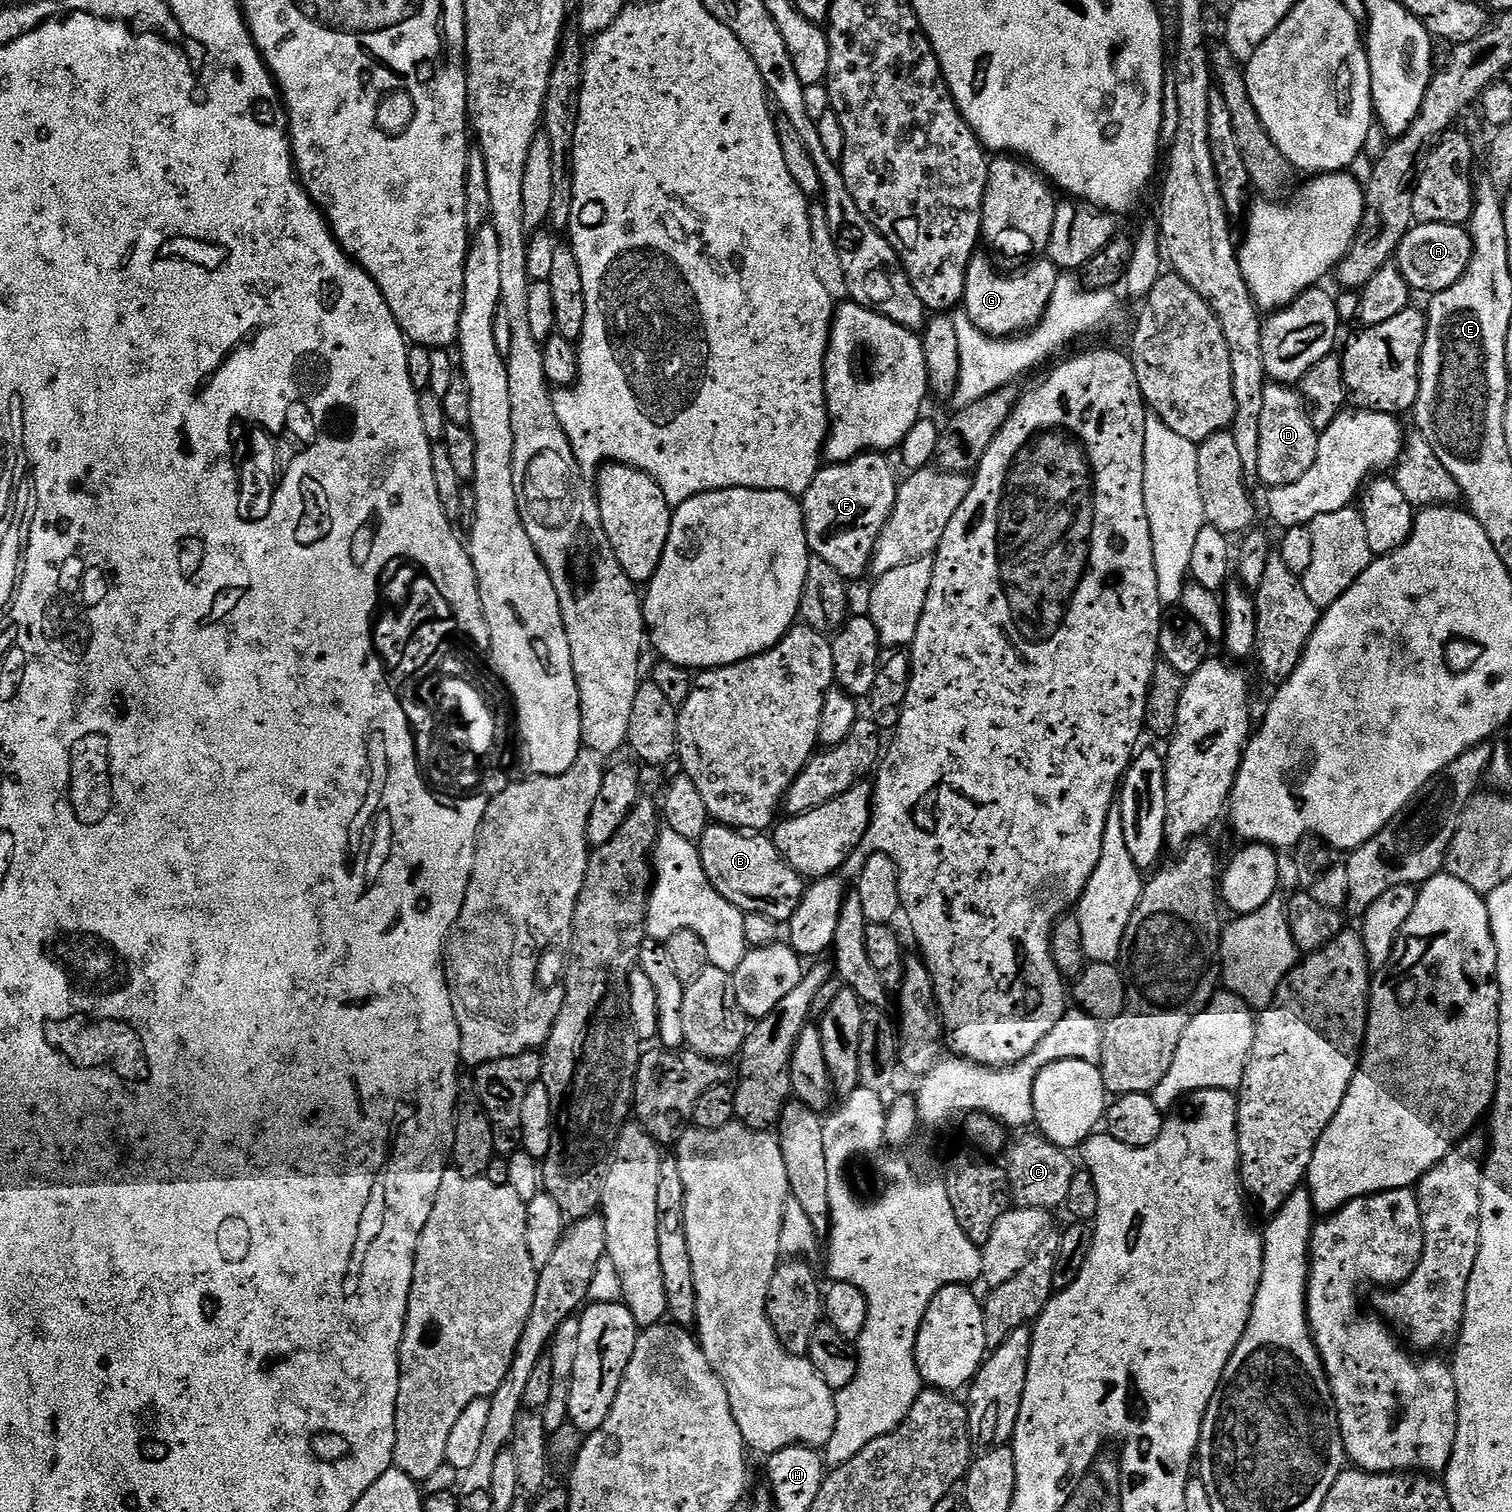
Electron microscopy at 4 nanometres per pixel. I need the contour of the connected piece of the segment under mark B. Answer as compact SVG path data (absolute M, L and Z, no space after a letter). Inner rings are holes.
M713 823L698 841L702 866L718 894L741 912L762 914L777 922L787 922L799 910L806 880L782 858L767 835L749 834Z

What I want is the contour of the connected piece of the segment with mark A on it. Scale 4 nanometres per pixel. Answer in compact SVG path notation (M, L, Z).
M1448 223L1413 225L1396 253L1396 264L1413 291L1435 294L1459 282L1471 268L1473 258L1471 233L1463 226Z

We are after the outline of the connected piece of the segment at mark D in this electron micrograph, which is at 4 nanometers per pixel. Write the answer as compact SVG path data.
M1270 382L1263 392L1265 402L1262 405L1261 421L1259 423L1259 474L1258 478L1268 488L1292 484L1306 475L1317 460L1317 450L1320 445L1319 431L1310 422L1303 396L1297 389L1289 385Z

